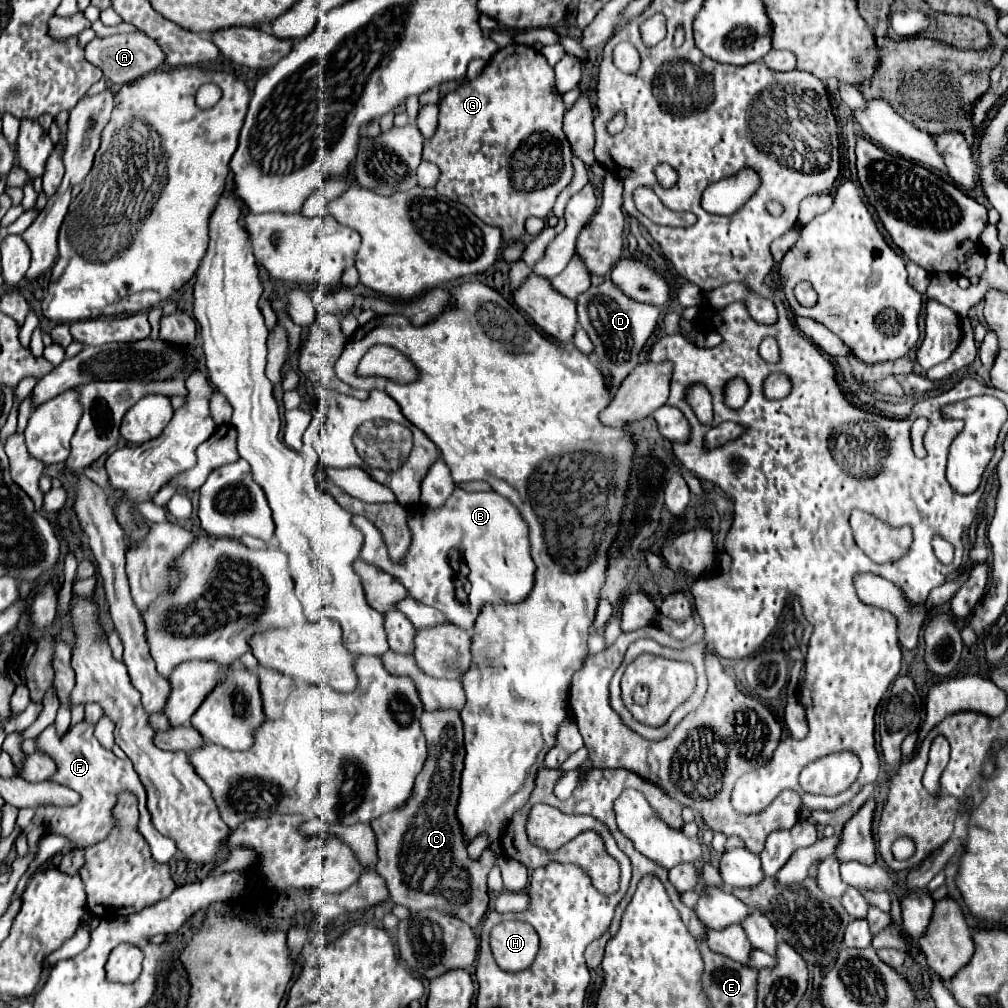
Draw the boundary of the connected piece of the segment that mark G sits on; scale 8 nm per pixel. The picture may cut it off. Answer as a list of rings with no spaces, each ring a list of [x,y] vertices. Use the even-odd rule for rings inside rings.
[[[510,44],[506,48],[500,48],[486,64],[486,68],[482,70],[482,74],[466,84],[462,84],[458,90],[446,94],[440,102],[440,116],[438,116],[438,130],[436,134],[424,142],[424,160],[436,164],[440,168],[440,182],[436,184],[436,192],[440,196],[446,196],[454,202],[460,202],[464,206],[468,206],[482,222],[486,224],[492,224],[496,228],[502,230],[502,240],[504,242],[518,242],[522,240],[522,236],[526,234],[526,220],[536,216],[536,218],[548,218],[548,214],[552,212],[552,206],[554,206],[554,200],[556,196],[560,194],[560,190],[564,186],[568,186],[568,182],[572,180],[572,150],[570,150],[570,144],[562,132],[562,116],[564,116],[564,102],[562,102],[562,96],[556,92],[554,88],[554,68],[546,62],[546,58],[530,48],[530,46],[520,46],[520,44]]]

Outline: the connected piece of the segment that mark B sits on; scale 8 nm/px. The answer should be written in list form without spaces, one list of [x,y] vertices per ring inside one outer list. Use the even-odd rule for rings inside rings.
[[[456,488],[440,510],[408,510],[412,546],[402,564],[394,564],[388,558],[382,534],[372,522],[364,516],[354,516],[352,524],[364,534],[364,546],[360,550],[362,560],[394,574],[394,578],[406,586],[408,596],[440,610],[448,622],[464,630],[474,626],[484,602],[520,602],[534,586],[536,566],[530,558],[528,526],[518,508],[496,492],[464,492],[462,488]],[[456,550],[468,566],[466,578],[460,578],[450,562],[450,556]]]

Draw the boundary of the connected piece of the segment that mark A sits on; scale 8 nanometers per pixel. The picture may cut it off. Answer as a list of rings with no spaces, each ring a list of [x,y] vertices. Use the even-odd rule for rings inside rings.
[[[134,32],[134,34],[118,34],[110,38],[94,38],[86,48],[86,60],[98,66],[104,72],[104,78],[116,86],[128,84],[164,64],[164,50],[152,42],[144,32]]]

